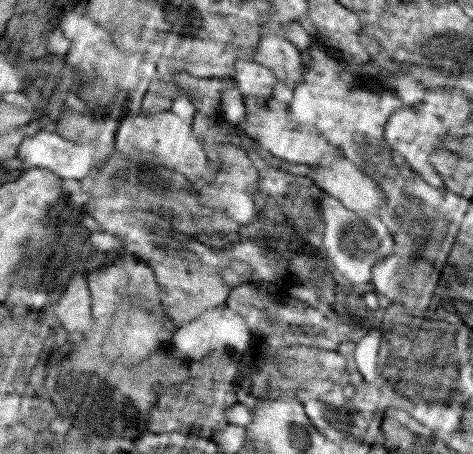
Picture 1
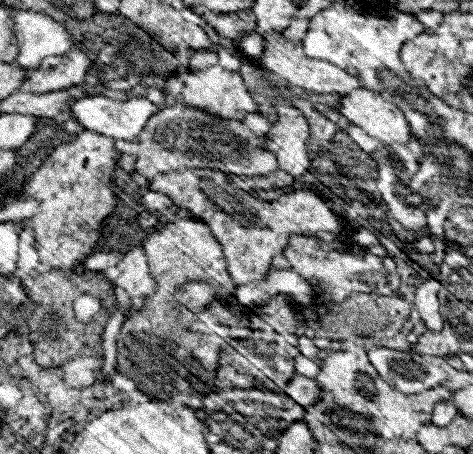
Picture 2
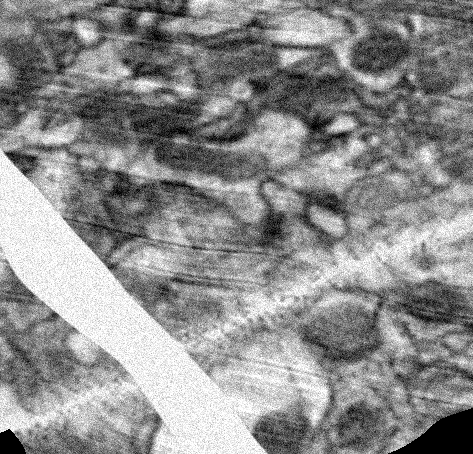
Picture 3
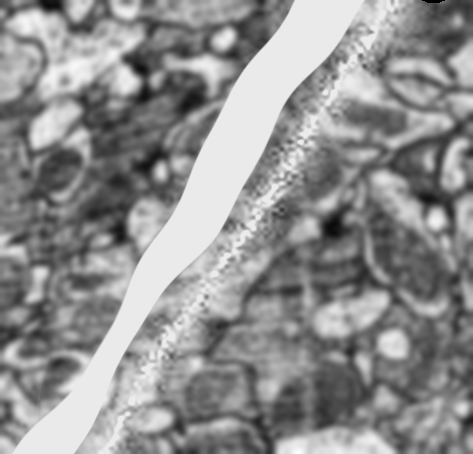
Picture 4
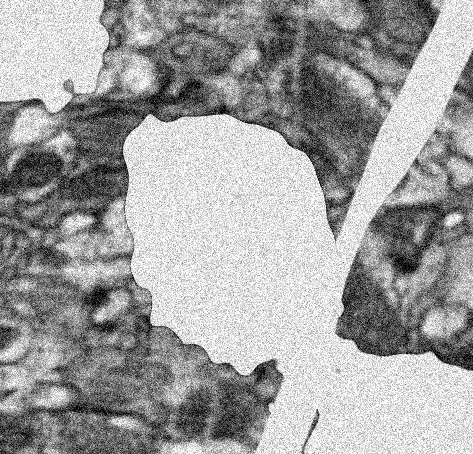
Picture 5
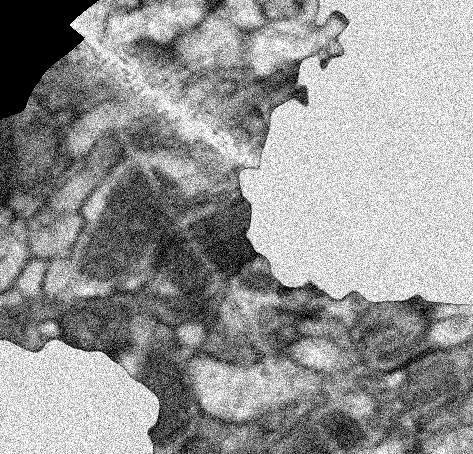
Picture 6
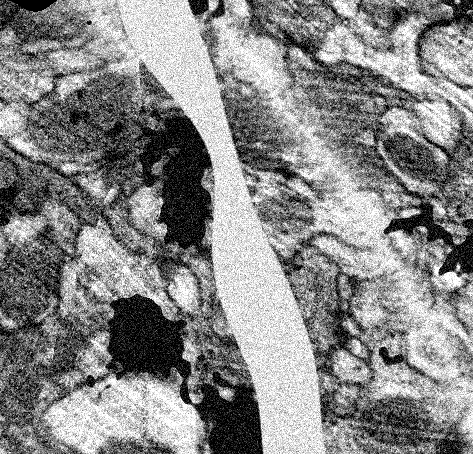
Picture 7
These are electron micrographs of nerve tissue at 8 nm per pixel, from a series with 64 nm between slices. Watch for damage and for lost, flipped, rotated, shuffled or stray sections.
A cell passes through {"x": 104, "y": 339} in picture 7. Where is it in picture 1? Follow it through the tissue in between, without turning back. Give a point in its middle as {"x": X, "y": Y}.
{"x": 5, "y": 409}

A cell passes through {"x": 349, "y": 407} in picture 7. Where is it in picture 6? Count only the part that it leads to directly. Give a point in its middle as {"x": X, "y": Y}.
{"x": 458, "y": 362}

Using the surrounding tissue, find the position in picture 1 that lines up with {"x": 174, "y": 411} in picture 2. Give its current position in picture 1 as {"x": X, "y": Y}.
{"x": 109, "y": 453}

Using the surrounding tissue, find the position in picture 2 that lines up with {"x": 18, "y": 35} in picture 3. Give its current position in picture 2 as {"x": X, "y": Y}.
{"x": 166, "y": 23}

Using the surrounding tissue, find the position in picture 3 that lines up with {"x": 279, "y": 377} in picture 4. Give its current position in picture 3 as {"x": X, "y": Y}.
{"x": 249, "y": 289}

